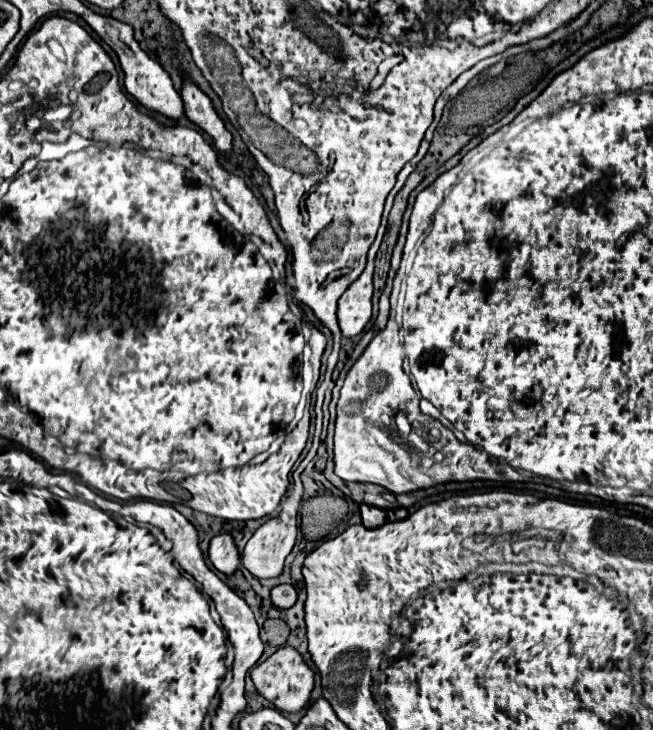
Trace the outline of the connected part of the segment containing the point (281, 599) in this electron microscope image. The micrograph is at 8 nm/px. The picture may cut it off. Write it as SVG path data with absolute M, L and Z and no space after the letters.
M280 584L272 590L272 604L276 608L288 610L294 606L294 602L296 602L296 590L290 584Z

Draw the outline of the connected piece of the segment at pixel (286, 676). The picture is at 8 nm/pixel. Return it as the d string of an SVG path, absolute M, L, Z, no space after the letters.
M288 646L278 648L270 658L250 670L250 678L256 686L256 692L272 702L282 712L300 712L310 702L310 692L314 686L314 670L306 666L302 656Z

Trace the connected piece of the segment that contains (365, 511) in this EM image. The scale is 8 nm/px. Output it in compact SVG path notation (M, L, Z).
M368 504L360 506L360 514L362 514L362 522L364 522L366 528L382 526L388 520L388 512L386 510L380 510L380 508L368 506Z

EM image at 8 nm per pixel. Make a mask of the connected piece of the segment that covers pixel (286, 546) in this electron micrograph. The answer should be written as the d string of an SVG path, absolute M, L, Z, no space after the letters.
M292 488L292 493L284 499L282 510L276 518L270 518L268 522L264 522L254 534L252 538L246 542L246 548L242 552L242 566L256 578L276 578L280 576L282 568L284 568L284 560L290 554L290 550L294 548L296 542L296 518L298 518L298 506L302 501L304 489Z

